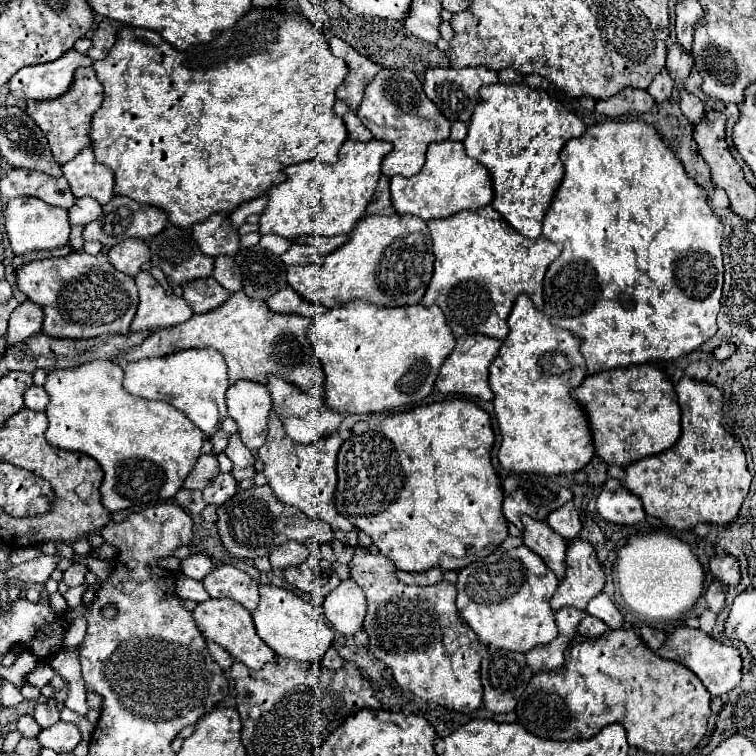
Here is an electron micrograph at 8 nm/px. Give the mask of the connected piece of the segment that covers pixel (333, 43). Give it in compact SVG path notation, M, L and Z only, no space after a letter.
M332 37L328 43L330 43L332 53L342 57L348 65L348 75L346 75L342 87L336 89L336 97L342 99L350 109L356 109L362 101L364 87L374 79L374 75L382 69L382 65L378 65L372 59L354 51L354 47L348 45L340 37Z

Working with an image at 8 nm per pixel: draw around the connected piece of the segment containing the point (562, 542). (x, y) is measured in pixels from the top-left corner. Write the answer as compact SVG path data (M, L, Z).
M522 517L522 525L524 545L538 553L546 561L546 565L556 573L556 577L562 579L566 571L566 539L550 531L550 525L546 525L546 521Z

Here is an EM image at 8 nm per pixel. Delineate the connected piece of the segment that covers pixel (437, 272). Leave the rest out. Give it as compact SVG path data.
M486 205L478 211L462 211L446 219L432 219L428 221L428 229L434 241L434 275L426 289L426 295L422 299L422 305L438 305L450 319L454 335L472 335L482 333L494 339L504 339L508 335L508 315L512 311L512 305L518 297L518 293L528 293L538 309L542 309L542 279L548 269L548 265L560 255L562 245L552 243L544 237L528 239L522 237L518 231L510 227L504 217L492 209L492 205Z

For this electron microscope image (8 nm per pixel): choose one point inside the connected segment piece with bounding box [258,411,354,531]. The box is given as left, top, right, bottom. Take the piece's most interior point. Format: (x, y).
(301, 474)

